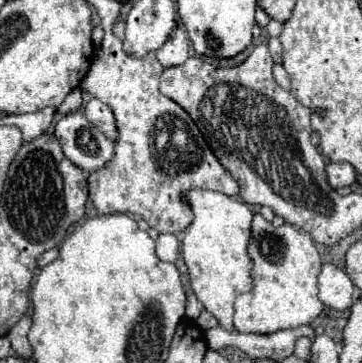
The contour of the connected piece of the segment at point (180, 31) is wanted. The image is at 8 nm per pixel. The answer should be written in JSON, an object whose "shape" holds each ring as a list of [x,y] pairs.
{"shape":[[[176,25],[168,37],[168,41],[156,49],[156,57],[164,67],[182,65],[188,59],[188,39],[182,25]]]}

